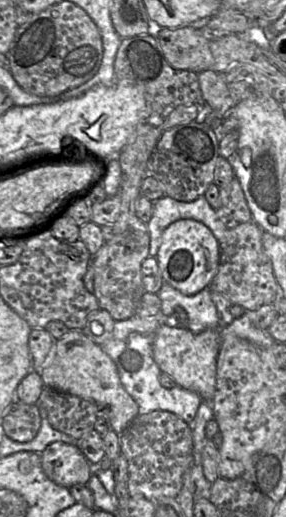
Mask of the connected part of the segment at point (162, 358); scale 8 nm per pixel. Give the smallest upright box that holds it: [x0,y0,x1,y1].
[153,325,220,400]

